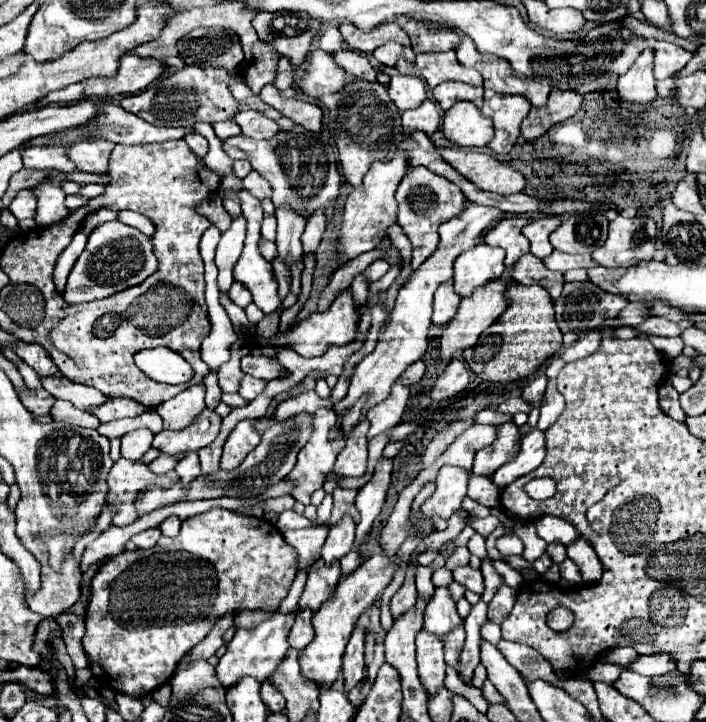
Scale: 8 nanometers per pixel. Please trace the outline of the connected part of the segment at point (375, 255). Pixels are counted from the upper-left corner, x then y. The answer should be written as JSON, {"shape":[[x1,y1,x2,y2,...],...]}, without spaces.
{"shape":[[376,248,376,250,370,250,370,252,364,252,364,254,356,256,354,260,346,262,344,266,340,266,340,268,336,270,332,282,328,284,328,288,322,292,320,302,318,302,318,310,328,310,330,302,334,300,334,296,336,296,338,292,346,290,346,288,352,284,352,280,354,280,356,274,364,272,364,268,366,268,368,264,372,264,374,260,378,260,378,258,382,258,382,256,384,256,384,252]]}

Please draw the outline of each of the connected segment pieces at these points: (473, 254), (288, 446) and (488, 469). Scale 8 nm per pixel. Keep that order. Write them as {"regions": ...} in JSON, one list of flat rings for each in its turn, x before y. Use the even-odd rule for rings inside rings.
{"regions":[[[478,244,458,256,454,262,454,290,458,296,470,296,474,288,498,278,504,272,504,250]],[[296,414,294,418,290,416,284,422,278,422,274,418,258,418,258,422,254,422,254,430,258,430,262,440,236,470,232,470,232,472,218,470,212,476,198,476,192,482,190,490,182,490,182,482,174,484,168,490,162,490,162,488,154,486,150,492,142,494,140,500,136,500,138,516,148,514,148,512,152,512,156,508,162,508,162,506,176,504,180,500,204,500,204,498,220,498,220,496,252,498,252,496,258,496,262,492,266,492,270,486,278,484,280,480,284,480,292,472,298,452,304,448,304,444,312,436,312,416,310,414]],[[506,422,500,426,498,438,492,446,486,450,480,450,474,458,474,474,490,476,496,472,502,464,516,458,520,446,518,446,518,426,514,422]]]}

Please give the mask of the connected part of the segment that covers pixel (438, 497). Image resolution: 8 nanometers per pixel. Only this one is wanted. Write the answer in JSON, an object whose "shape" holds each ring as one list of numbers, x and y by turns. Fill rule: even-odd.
{"shape":[[442,466,436,478,436,492,422,504,424,516,440,516,448,520,460,508,466,488,466,470,458,470,456,466]]}

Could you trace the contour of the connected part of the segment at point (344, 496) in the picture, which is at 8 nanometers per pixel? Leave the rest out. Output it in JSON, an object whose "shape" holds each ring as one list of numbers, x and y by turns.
{"shape":[[334,490,334,508,332,508,330,524,336,524,344,514,350,514,356,524,360,522,360,514,354,506,354,496,356,490]]}

